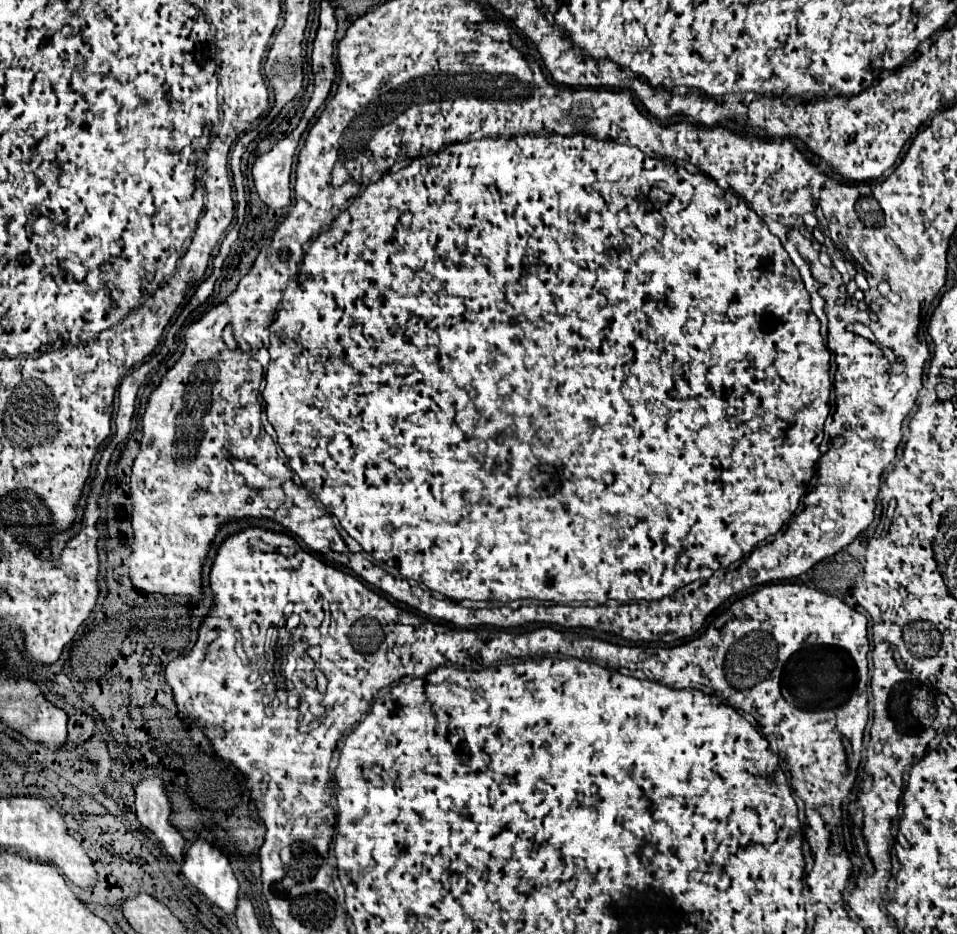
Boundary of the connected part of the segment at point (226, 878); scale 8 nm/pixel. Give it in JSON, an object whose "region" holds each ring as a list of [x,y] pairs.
{"region":[[[194,841],[194,843],[190,843],[190,845],[186,847],[186,853],[184,853],[184,855],[186,855],[186,857],[184,857],[182,873],[186,875],[186,879],[188,879],[200,893],[204,893],[204,897],[206,897],[212,905],[216,905],[218,909],[222,909],[224,915],[232,917],[234,911],[236,911],[236,907],[238,907],[238,881],[236,881],[236,877],[234,877],[234,873],[232,873],[232,867],[230,867],[226,855],[224,855],[220,849],[216,849],[216,847],[212,847],[210,843],[206,843],[206,841]]]}

